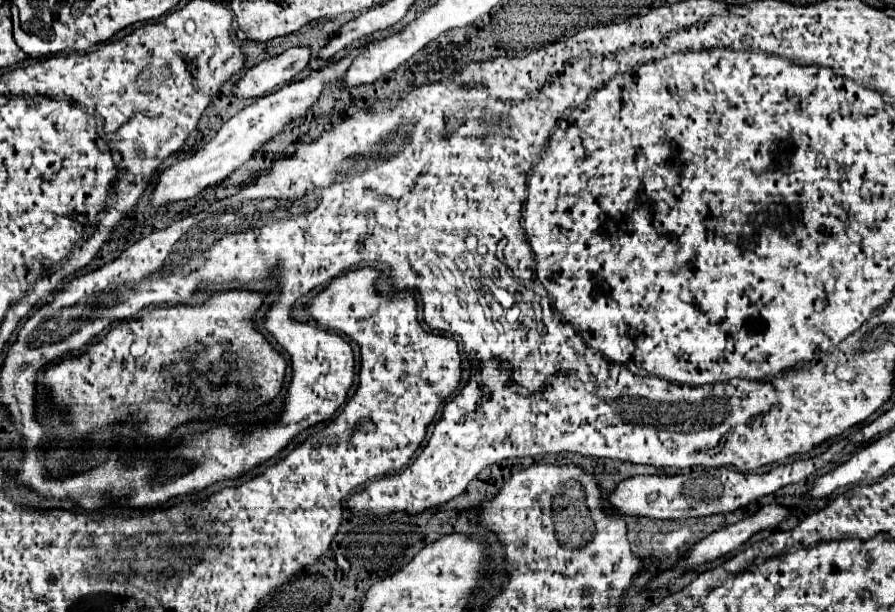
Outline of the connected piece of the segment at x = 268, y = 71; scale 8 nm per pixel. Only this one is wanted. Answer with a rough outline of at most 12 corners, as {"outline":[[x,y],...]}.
{"outline":[[288,48],[248,68],[234,84],[238,100],[262,98],[292,82],[310,48]]}

